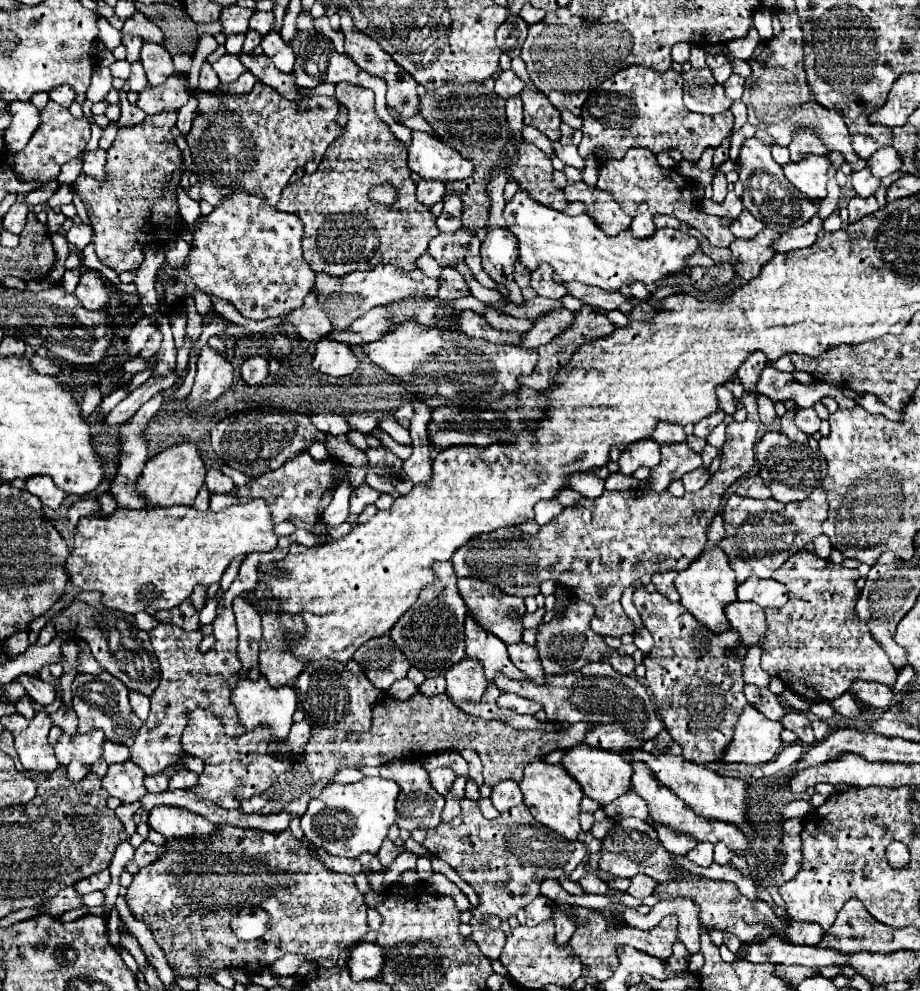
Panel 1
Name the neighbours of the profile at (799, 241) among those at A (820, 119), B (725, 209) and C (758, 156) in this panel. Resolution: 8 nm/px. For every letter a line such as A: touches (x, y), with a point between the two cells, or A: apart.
A: apart
B: apart
C: touches (799, 226)

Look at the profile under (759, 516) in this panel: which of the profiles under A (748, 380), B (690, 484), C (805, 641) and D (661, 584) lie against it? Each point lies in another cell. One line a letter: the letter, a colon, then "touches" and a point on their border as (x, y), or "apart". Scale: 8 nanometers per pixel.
A: apart
B: apart
C: touches (785, 561)
D: apart

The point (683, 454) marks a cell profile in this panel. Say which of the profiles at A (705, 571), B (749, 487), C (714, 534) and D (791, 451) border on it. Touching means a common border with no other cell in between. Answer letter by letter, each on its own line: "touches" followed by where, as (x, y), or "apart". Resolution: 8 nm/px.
A: apart
B: apart
C: apart
D: apart

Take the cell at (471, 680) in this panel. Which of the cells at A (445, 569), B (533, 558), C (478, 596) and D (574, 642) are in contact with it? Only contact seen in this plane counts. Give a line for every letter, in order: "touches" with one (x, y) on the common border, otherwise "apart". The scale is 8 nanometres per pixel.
A: touches (455, 663)
B: apart
C: apart
D: apart

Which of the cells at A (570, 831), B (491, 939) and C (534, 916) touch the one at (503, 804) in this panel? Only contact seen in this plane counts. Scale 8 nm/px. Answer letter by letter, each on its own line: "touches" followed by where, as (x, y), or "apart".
A: touches (521, 792)
B: touches (511, 808)
C: apart

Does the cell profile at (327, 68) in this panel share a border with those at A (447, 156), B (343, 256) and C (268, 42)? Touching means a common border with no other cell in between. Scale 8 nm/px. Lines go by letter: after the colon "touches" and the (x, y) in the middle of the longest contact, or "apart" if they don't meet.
A: touches (411, 139)
B: touches (375, 110)
C: touches (294, 62)

